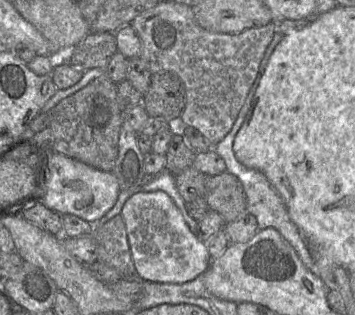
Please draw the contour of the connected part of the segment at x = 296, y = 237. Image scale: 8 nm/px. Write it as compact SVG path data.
M274 33L272 41L268 45L264 56L260 62L259 71L257 74L257 77L252 84L248 95L246 96L246 99L244 100L244 103L242 107L240 108L240 111L237 115L236 120L234 121L234 124L231 128L231 130L224 136L222 140L220 140L215 146L214 150L215 152L222 157L226 164L226 171L235 175L239 181L243 185L243 189L246 195L247 200L247 211L248 213L254 215L257 219L258 229L263 230L266 228L274 228L276 229L282 237L294 248L298 256L300 257L301 261L304 263L304 265L310 269L313 273L317 275L317 268L315 266L313 257L311 256L311 253L308 249L308 245L305 241L305 239L300 234L296 224L291 220L289 213L287 211L287 208L283 202L283 199L279 195L279 193L276 191L276 189L273 187L271 182L267 179L267 177L261 173L260 171L252 168L248 168L242 163L240 163L233 152L233 140L236 136L238 130L240 129L244 118L246 117L246 114L248 113L248 110L250 108L254 93L256 91L256 88L258 86L261 74L264 72L265 66L268 62L268 59L272 52L274 51L276 45L280 42L284 34L281 33Z

